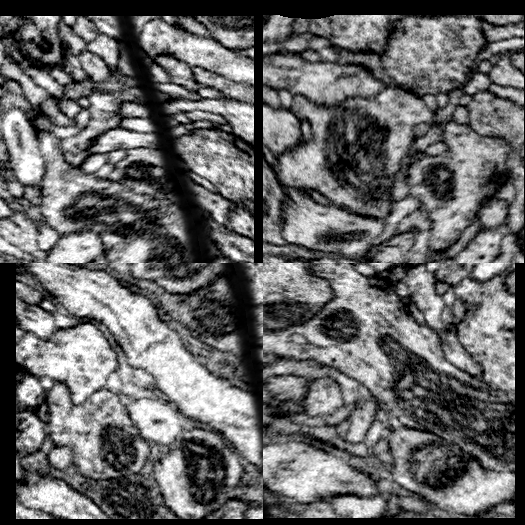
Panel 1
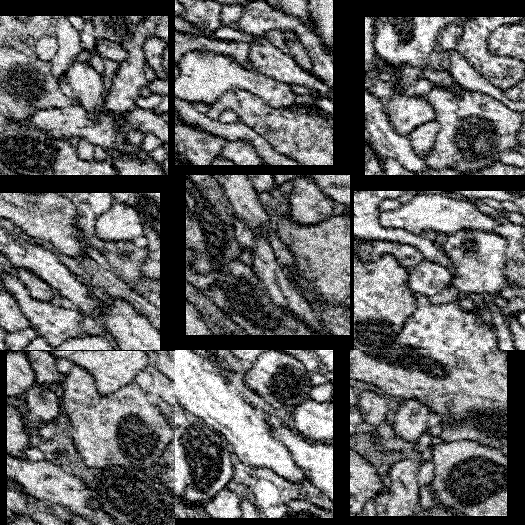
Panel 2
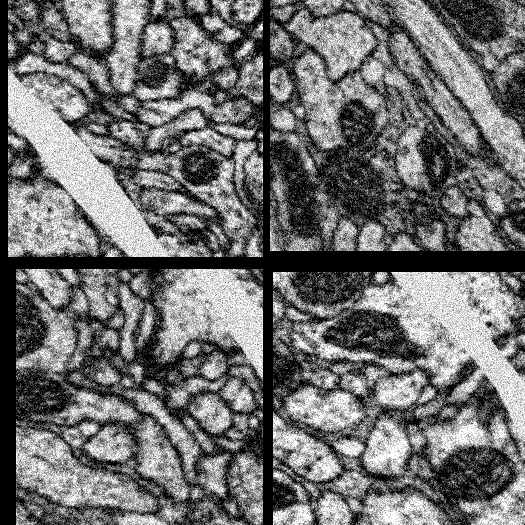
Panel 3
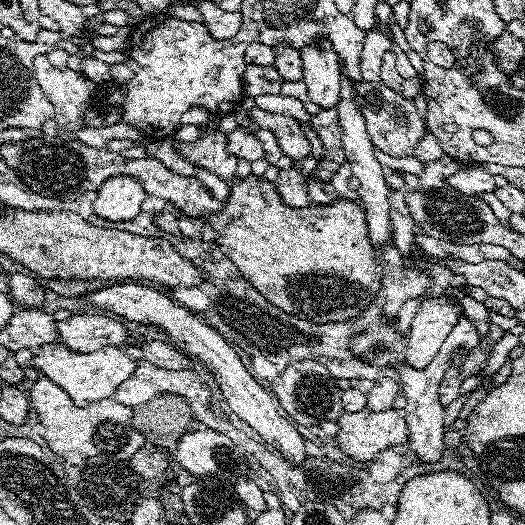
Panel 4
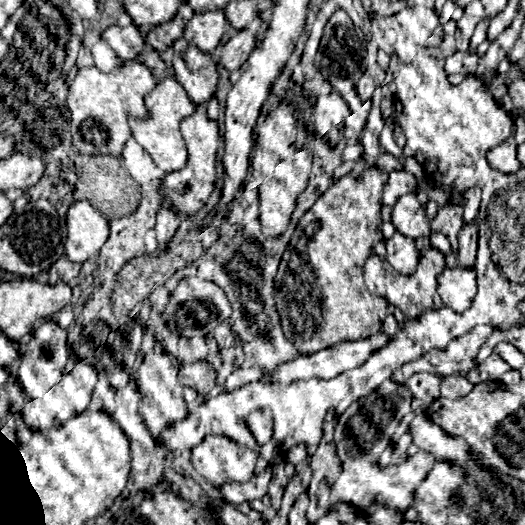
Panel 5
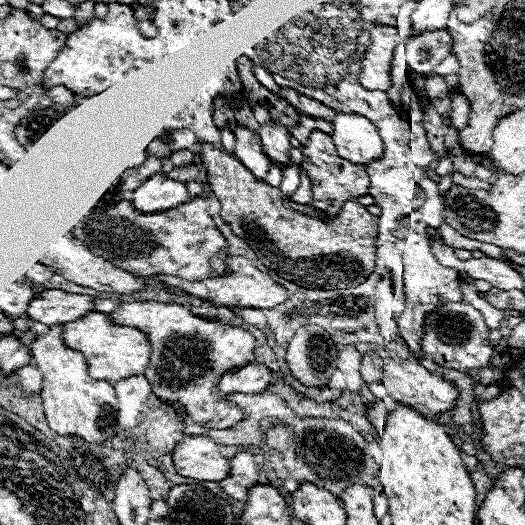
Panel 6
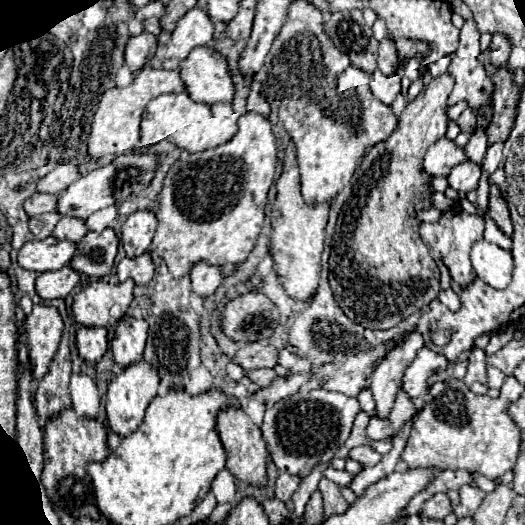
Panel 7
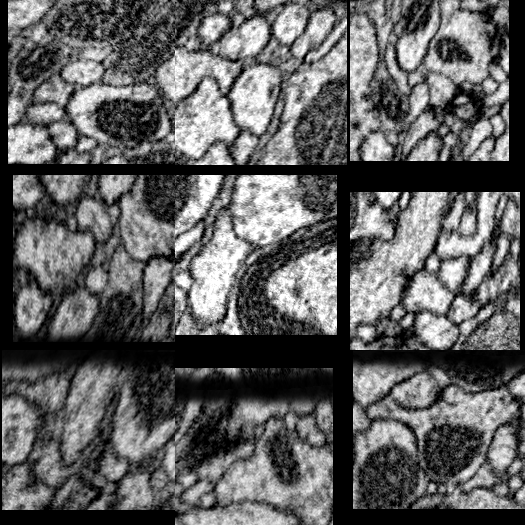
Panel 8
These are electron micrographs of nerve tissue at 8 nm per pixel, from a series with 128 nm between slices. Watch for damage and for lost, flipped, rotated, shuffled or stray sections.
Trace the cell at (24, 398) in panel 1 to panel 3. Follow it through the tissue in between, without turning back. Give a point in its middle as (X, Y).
(274, 37)

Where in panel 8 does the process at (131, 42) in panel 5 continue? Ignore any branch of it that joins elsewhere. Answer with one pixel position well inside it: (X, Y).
(214, 28)

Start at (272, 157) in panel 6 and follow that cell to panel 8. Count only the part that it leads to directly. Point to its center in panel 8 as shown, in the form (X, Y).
(437, 332)

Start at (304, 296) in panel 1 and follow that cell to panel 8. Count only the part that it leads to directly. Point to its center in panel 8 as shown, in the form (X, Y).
(298, 310)

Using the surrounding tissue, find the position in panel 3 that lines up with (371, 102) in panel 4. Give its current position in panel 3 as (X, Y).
(149, 69)

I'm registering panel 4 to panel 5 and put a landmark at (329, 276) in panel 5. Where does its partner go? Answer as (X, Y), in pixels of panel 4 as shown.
(294, 247)

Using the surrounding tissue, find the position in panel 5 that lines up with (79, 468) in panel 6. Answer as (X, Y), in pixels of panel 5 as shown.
(52, 101)

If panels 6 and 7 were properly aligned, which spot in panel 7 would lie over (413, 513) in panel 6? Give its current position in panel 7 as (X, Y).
(125, 478)

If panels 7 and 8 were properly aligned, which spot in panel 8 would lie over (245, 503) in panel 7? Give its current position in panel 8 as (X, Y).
(51, 436)

